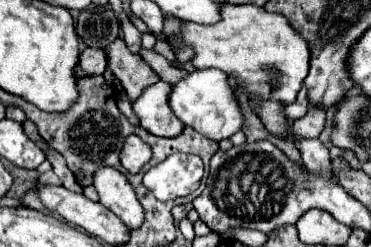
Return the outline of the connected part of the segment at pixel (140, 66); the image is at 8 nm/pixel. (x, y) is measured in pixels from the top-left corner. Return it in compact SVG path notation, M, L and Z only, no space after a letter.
M116 38L112 44L104 48L104 52L108 52L108 68L122 82L132 102L140 96L140 92L146 86L156 84L160 80L158 74L140 58L140 54L128 50L124 40Z

